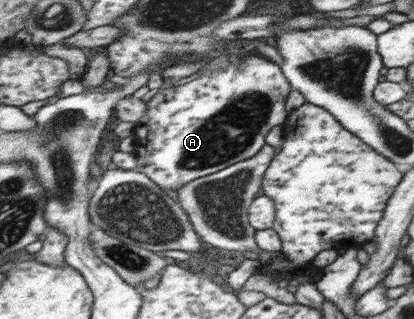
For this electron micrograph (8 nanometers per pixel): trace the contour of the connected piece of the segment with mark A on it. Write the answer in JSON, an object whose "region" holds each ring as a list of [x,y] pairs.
{"region":[[[247,55],[246,57],[234,57],[224,70],[204,72],[201,76],[194,75],[180,86],[172,86],[170,88],[163,86],[145,103],[144,116],[142,116],[140,122],[133,127],[132,136],[136,146],[132,152],[135,154],[137,161],[134,169],[137,172],[143,173],[152,183],[160,187],[160,189],[172,189],[172,191],[177,191],[177,189],[180,189],[180,187],[186,185],[186,183],[193,181],[193,179],[205,177],[205,175],[220,171],[229,165],[234,165],[236,162],[252,158],[253,155],[256,154],[256,151],[260,151],[261,147],[265,145],[265,135],[269,133],[270,129],[284,123],[284,117],[287,117],[286,113],[284,113],[284,99],[286,99],[286,95],[288,95],[288,83],[286,83],[286,79],[282,77],[280,69],[278,69],[274,63],[270,63],[270,61],[262,59],[262,57],[247,57]]]}

